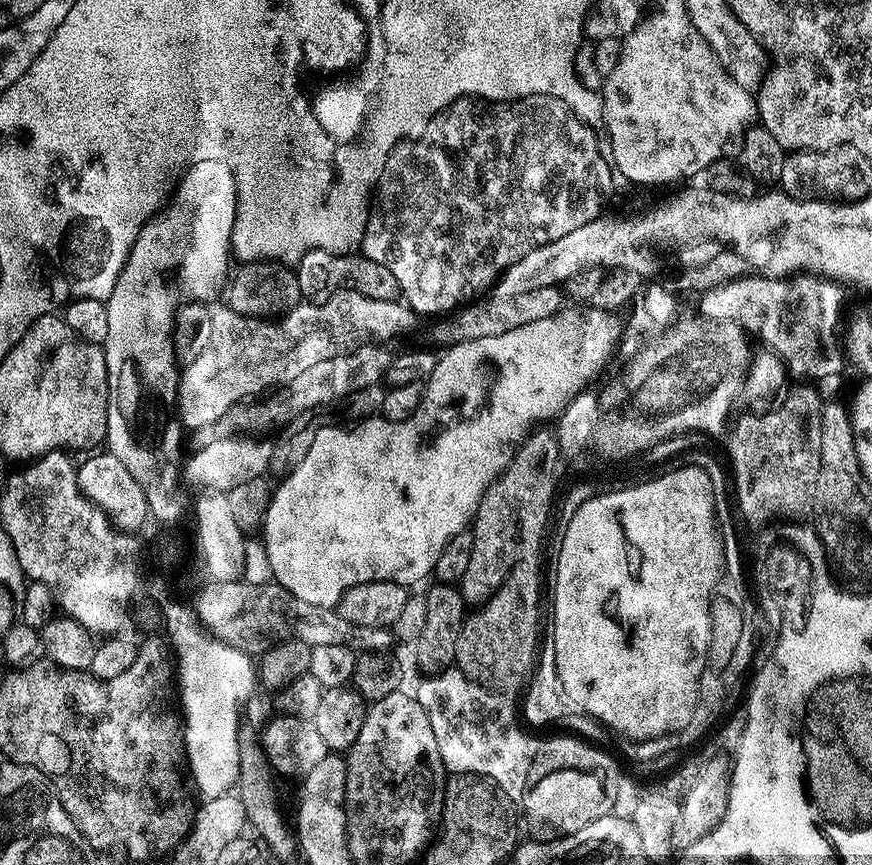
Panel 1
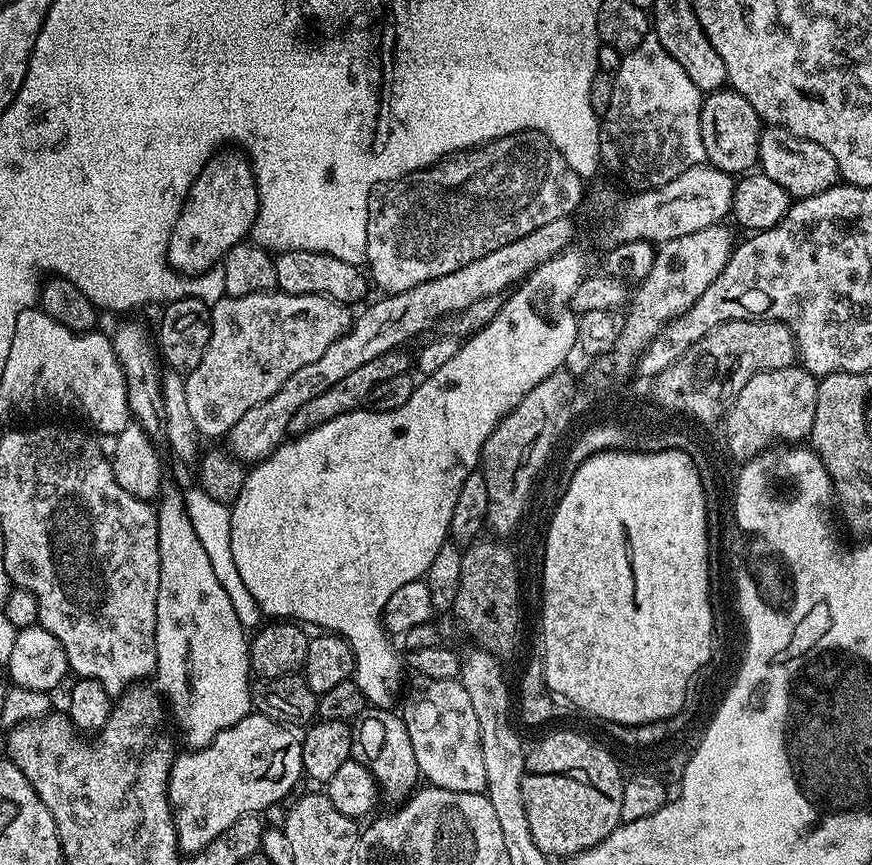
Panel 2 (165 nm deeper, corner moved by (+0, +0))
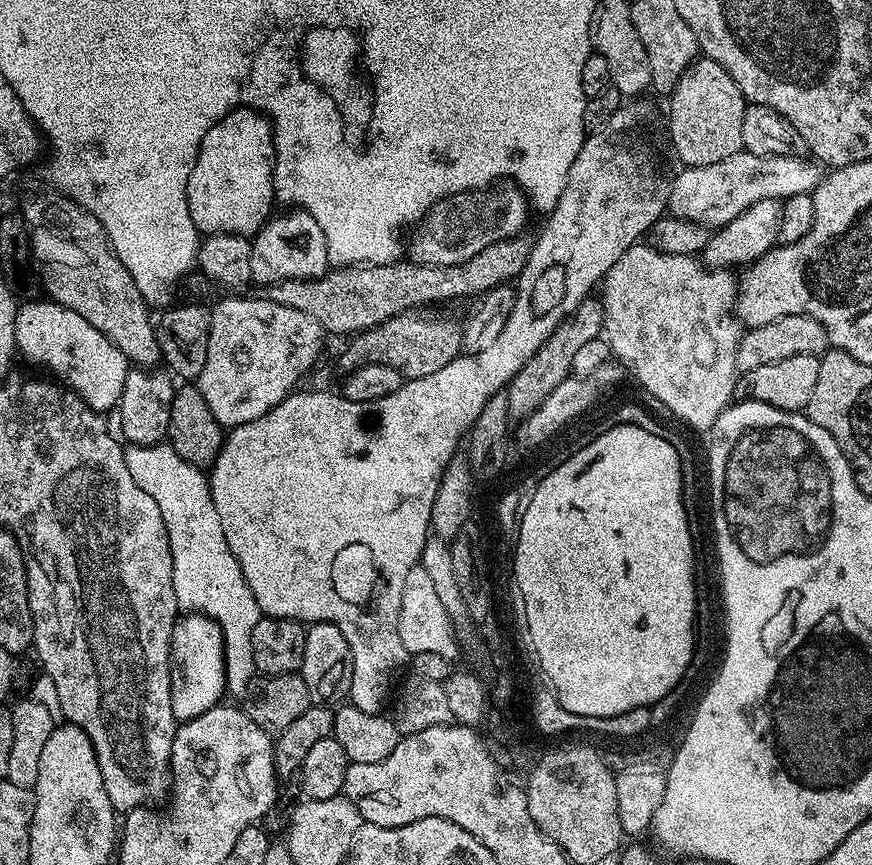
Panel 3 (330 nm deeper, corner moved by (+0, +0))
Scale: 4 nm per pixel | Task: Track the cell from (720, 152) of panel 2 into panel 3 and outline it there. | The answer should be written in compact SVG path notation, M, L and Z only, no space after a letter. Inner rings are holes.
M707 58L693 60L669 100L672 101L668 104L668 132L681 165L710 166L742 151L742 114L746 101L734 78L718 62Z

